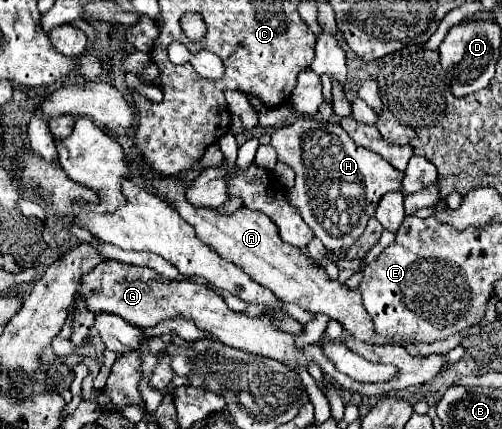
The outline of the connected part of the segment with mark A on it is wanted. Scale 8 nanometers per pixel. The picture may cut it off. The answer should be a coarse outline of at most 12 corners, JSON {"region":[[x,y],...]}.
{"region":[[149,177],[203,243],[279,299],[375,339],[359,291],[331,281],[259,211],[191,207]]}

